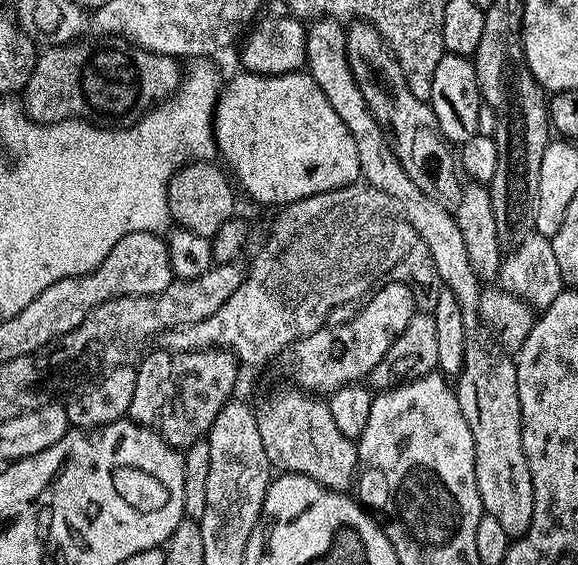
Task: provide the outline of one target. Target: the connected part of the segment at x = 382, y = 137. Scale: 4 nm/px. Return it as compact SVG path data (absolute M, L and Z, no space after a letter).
M332 16L314 19L306 34L307 71L327 94L327 102L335 106L335 114L343 118L351 138L355 138L355 150L359 150L359 166L364 183L375 190L383 190L396 198L405 217L417 231L417 240L431 250L435 258L435 270L439 270L442 285L455 294L463 310L465 327L465 361L460 376L455 380L459 398L459 410L471 426L471 438L475 442L475 482L479 486L479 498L484 515L498 520L510 538L522 536L531 526L531 514L535 510L535 498L531 486L531 470L523 454L521 433L521 407L519 406L519 382L514 357L506 352L498 337L483 323L479 315L479 300L483 281L471 270L471 258L467 256L467 242L455 226L455 218L439 202L435 202L411 178L395 156L393 142L384 128L379 126L375 114L363 98L363 90L351 72L347 56L347 28Z

